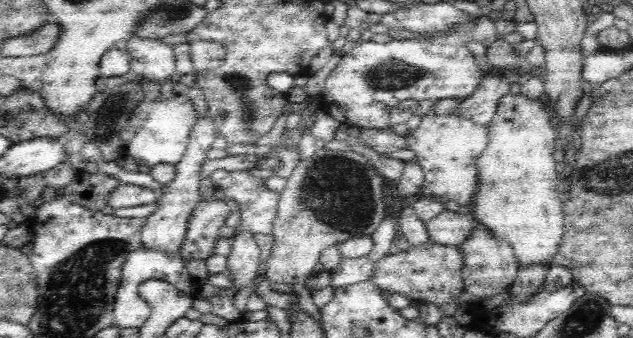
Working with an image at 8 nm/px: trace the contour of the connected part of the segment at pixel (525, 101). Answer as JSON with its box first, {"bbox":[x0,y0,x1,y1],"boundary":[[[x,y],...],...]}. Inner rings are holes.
{"bbox":[464,94,565,268],"boundary":[[[506,94],[499,103],[497,114],[488,124],[488,145],[477,162],[477,188],[471,204],[464,209],[473,220],[489,229],[495,241],[511,245],[519,268],[529,268],[541,264],[551,268],[555,256],[559,254],[564,233],[564,212],[559,197],[560,189],[565,186],[561,175],[555,169],[555,134],[547,112],[541,101],[525,96]]]}

